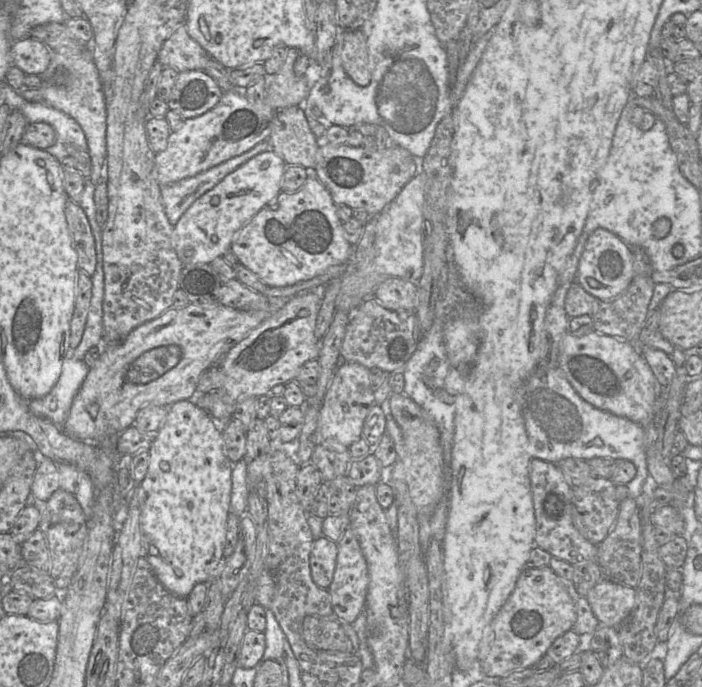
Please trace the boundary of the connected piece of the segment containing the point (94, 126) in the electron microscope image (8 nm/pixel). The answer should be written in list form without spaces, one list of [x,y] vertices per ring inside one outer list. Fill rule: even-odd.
[[[94,39],[87,42],[85,48],[58,49],[56,51],[52,51],[50,64],[47,70],[41,76],[43,84],[41,88],[38,89],[41,89],[43,92],[43,102],[69,115],[81,126],[87,139],[87,151],[89,152],[92,161],[90,179],[93,183],[97,184],[100,181],[107,182],[108,180],[106,144],[107,109],[99,73],[93,61],[93,51]],[[61,72],[65,72],[68,74],[68,80],[64,84],[57,84],[56,78]]]

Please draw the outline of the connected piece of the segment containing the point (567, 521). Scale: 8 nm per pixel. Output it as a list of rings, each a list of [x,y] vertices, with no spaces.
[[[532,458],[529,464],[532,498],[536,518],[535,545],[571,565],[596,561],[597,546],[585,539],[572,520],[572,487],[557,464]]]

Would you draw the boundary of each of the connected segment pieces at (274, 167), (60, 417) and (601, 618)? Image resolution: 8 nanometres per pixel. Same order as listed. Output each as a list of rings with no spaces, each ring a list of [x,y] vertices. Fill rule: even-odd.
[[[271,149],[264,151],[238,169],[228,174],[213,189],[198,198],[173,227],[173,247],[184,266],[188,264],[210,264],[231,248],[238,232],[264,207],[273,204],[282,191],[282,179],[287,164]]]
[[[65,358],[61,375],[53,389],[42,398],[28,401],[30,411],[62,428],[89,370],[84,360]]]
[[[603,578],[585,596],[600,624],[618,628],[635,605],[635,588]]]

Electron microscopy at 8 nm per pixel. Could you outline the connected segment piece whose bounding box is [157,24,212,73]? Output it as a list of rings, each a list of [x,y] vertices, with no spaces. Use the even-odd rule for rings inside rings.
[[[181,24],[163,43],[157,61],[164,67],[170,67],[178,73],[199,70],[204,71],[207,62],[212,59],[201,45],[190,37],[185,24]]]

